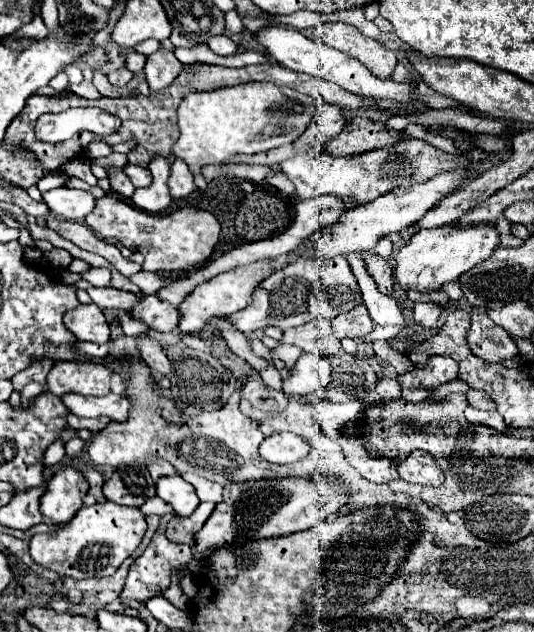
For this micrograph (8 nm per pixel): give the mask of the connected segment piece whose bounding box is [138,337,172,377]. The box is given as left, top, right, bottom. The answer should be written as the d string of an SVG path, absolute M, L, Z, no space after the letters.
M142 337L138 341L138 347L140 347L140 353L144 357L144 361L148 363L148 367L152 367L154 371L158 371L160 375L168 377L172 373L172 363L170 359L162 353L162 347L158 345L158 341L150 339L150 337Z

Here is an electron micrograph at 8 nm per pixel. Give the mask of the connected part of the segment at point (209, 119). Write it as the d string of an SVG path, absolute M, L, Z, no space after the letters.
M246 83L214 91L194 91L178 107L180 137L172 155L184 159L188 167L224 163L234 153L262 153L298 139L316 117L320 103L296 89L272 83Z

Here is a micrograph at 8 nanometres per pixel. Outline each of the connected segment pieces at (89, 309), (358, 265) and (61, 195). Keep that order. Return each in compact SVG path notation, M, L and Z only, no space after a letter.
M94 303L78 305L76 309L64 315L64 325L80 339L92 343L108 343L110 341L110 325L100 307Z
M364 253L358 255L348 255L346 257L356 279L358 279L358 287L362 291L362 303L366 305L372 321L376 325L388 325L388 323L404 323L402 311L396 307L396 301L388 295L382 295L376 289L376 283L372 281L372 277L366 273L364 269Z
M60 187L44 193L42 197L54 215L70 221L84 221L84 217L96 205L96 197L84 189Z

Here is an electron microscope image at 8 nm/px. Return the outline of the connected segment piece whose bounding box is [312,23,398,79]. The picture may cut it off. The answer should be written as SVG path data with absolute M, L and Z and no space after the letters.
M322 23L312 29L314 37L328 47L334 47L362 65L366 65L376 77L386 79L392 75L398 59L392 51L388 51L382 43L362 35L354 25L348 23Z

